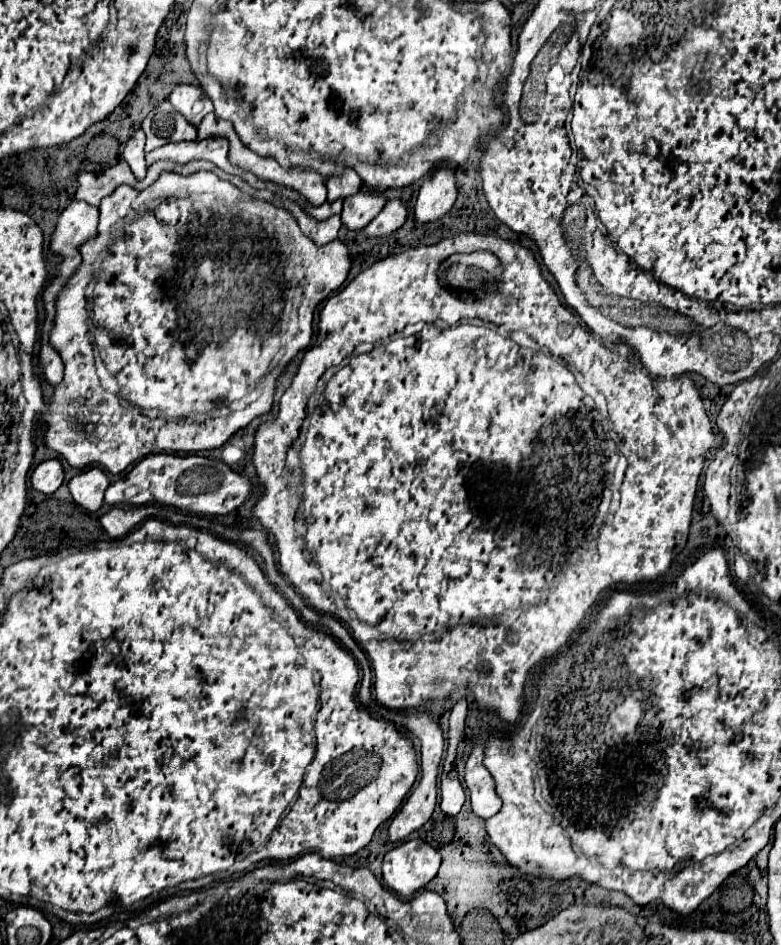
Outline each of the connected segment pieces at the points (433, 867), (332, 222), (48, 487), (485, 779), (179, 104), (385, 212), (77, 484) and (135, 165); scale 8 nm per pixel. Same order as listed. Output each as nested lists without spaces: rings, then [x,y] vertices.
[[[412,838],[388,850],[382,876],[388,888],[400,896],[410,896],[424,888],[440,868],[440,854],[422,838]]]
[[[278,200],[278,202],[280,202],[282,208],[286,208],[286,210],[292,212],[292,216],[296,218],[298,226],[302,228],[302,232],[308,238],[312,238],[318,246],[324,246],[324,244],[332,242],[336,238],[340,226],[342,226],[340,224],[340,216],[334,216],[334,218],[330,218],[326,222],[318,222],[318,220],[310,218],[308,214],[302,214],[302,210],[294,202],[290,202],[290,200]]]
[[[50,458],[50,460],[46,460],[34,468],[30,480],[32,480],[34,490],[50,496],[60,488],[60,484],[64,480],[64,468],[62,468],[60,460]]]
[[[474,746],[472,754],[466,760],[466,786],[470,790],[472,810],[480,818],[490,818],[500,810],[500,798],[494,792],[494,780],[484,766],[482,746]]]
[[[192,84],[176,86],[168,100],[192,126],[200,126],[202,118],[212,112],[212,102],[202,96],[202,90],[198,86]]]
[[[392,200],[386,202],[386,206],[382,208],[382,212],[362,230],[364,236],[368,238],[376,238],[376,236],[384,236],[384,234],[392,234],[394,230],[398,230],[404,220],[406,220],[406,204],[400,200]]]
[[[98,466],[78,472],[68,484],[74,502],[88,512],[96,512],[102,506],[104,492],[108,486],[110,486],[110,480],[106,472]]]
[[[138,130],[126,142],[122,156],[128,162],[132,174],[136,176],[136,180],[144,180],[144,176],[146,176],[146,162],[144,162],[144,134],[142,134],[142,130]]]

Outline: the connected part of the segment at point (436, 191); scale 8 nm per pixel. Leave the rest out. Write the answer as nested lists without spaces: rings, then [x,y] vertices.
[[[448,166],[434,172],[424,184],[420,186],[418,200],[414,206],[414,218],[418,222],[436,222],[456,202],[456,180]]]

